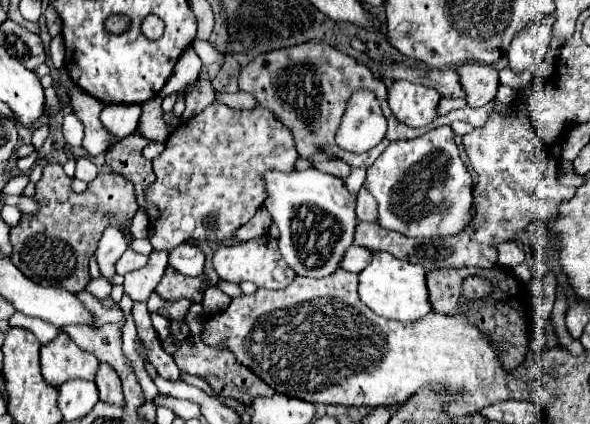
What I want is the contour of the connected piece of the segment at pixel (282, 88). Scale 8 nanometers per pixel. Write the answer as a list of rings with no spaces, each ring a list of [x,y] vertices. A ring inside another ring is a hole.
[[[308,41],[304,45],[294,45],[292,49],[278,49],[276,53],[262,53],[260,57],[256,57],[256,61],[252,61],[252,65],[242,69],[242,73],[238,77],[238,85],[240,85],[240,91],[254,95],[254,99],[258,101],[260,107],[272,111],[274,117],[284,127],[290,129],[300,157],[310,157],[322,149],[328,155],[332,155],[334,159],[346,161],[352,169],[356,169],[356,167],[368,169],[380,157],[380,153],[388,147],[388,143],[394,139],[416,139],[416,137],[424,135],[426,131],[440,127],[440,125],[450,125],[452,121],[466,121],[466,123],[472,123],[474,127],[482,127],[486,123],[488,115],[492,115],[492,113],[502,115],[502,113],[510,111],[508,105],[504,105],[500,101],[492,101],[490,105],[484,105],[478,109],[472,109],[466,105],[464,109],[450,111],[448,115],[436,117],[430,125],[420,127],[420,129],[406,127],[392,115],[392,111],[386,103],[386,99],[388,99],[386,83],[380,77],[376,77],[366,65],[354,61],[352,57],[340,53],[338,49],[334,49],[332,45],[328,45],[324,41]],[[290,67],[298,67],[302,75],[284,75],[286,69],[290,69]],[[358,87],[376,89],[376,95],[380,97],[380,105],[384,107],[384,115],[388,119],[388,137],[380,145],[376,145],[374,151],[368,151],[366,155],[344,153],[334,141],[334,135],[336,135],[336,129],[340,127],[340,117],[346,109],[348,97],[350,97],[352,89],[358,89]]]

